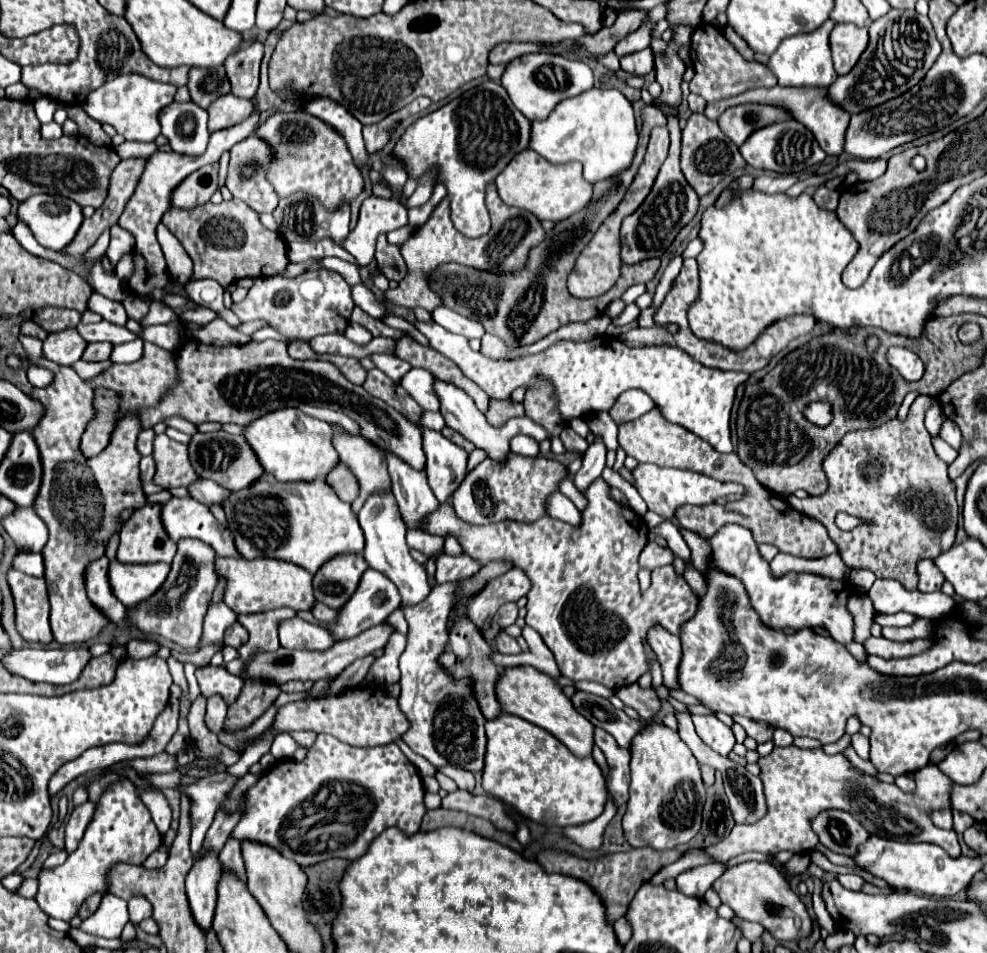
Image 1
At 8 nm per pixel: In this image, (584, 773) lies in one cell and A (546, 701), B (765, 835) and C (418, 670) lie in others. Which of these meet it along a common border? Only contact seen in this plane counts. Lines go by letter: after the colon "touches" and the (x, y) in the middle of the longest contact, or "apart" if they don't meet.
A: touches (548, 733)
B: apart
C: touches (485, 745)

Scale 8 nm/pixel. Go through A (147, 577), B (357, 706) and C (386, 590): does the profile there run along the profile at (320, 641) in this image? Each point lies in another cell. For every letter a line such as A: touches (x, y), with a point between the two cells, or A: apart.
A: apart
B: apart
C: touches (331, 633)

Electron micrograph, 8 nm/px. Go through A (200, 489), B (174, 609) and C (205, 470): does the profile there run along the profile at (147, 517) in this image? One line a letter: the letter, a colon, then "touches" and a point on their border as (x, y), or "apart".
A: apart
B: touches (175, 553)
C: apart

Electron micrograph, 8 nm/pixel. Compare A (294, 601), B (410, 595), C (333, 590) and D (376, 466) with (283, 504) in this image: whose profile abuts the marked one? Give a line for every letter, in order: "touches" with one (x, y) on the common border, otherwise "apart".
A: touches (280, 559)
B: touches (362, 533)
C: touches (338, 555)
D: touches (352, 509)

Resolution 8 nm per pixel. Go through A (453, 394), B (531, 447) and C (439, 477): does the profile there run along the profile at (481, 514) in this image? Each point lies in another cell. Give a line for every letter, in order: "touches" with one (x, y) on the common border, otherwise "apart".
A: touches (499, 460)
B: touches (523, 455)
C: touches (458, 486)

